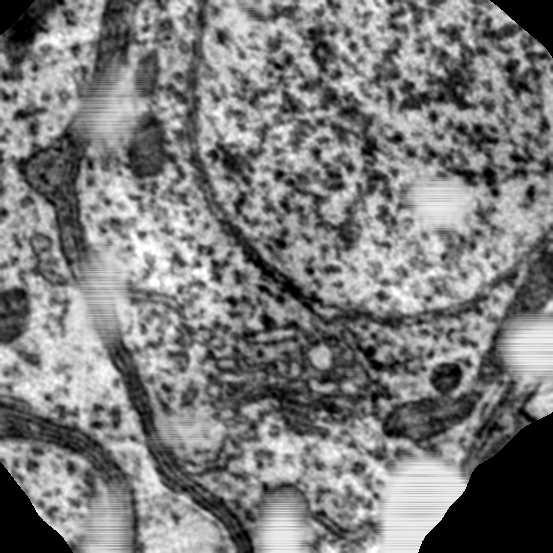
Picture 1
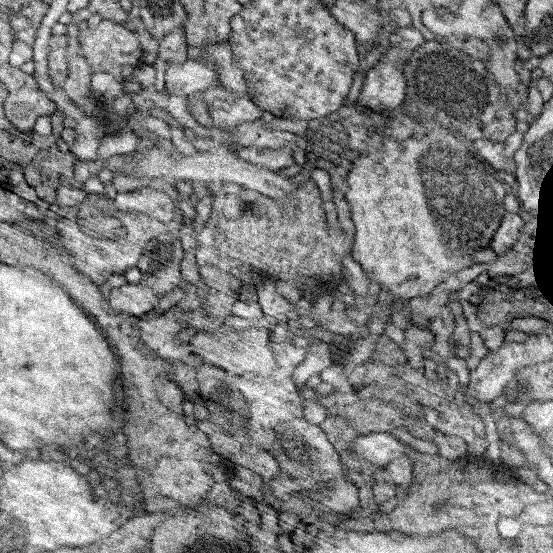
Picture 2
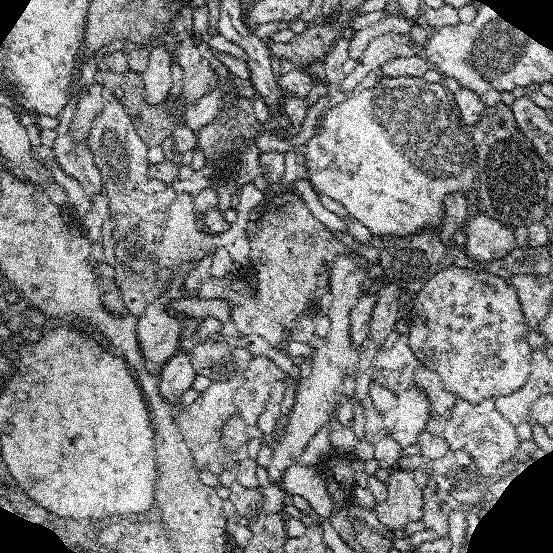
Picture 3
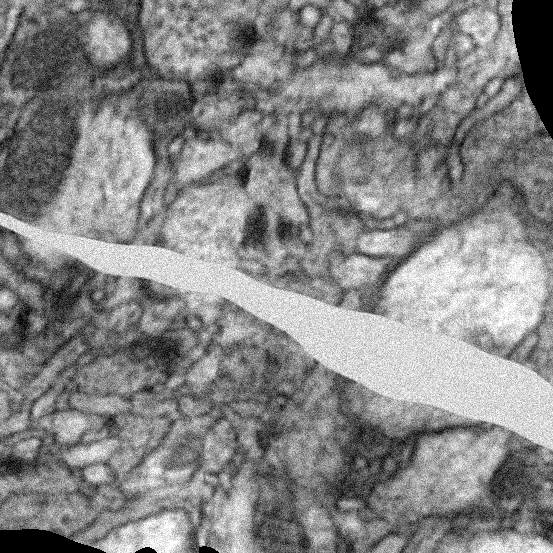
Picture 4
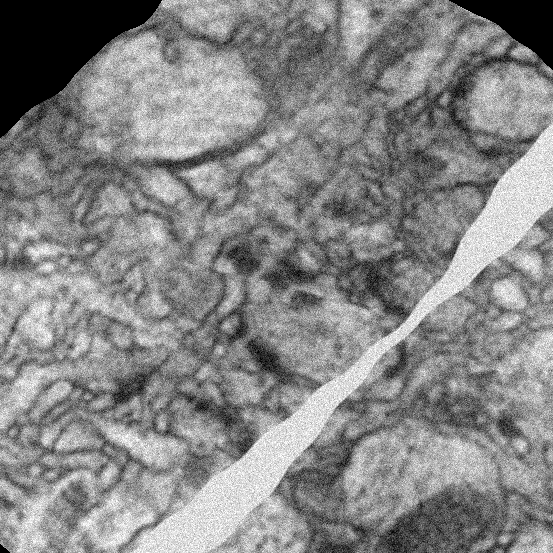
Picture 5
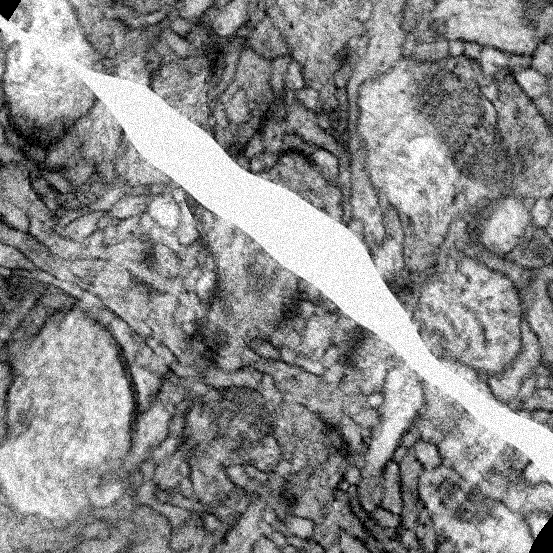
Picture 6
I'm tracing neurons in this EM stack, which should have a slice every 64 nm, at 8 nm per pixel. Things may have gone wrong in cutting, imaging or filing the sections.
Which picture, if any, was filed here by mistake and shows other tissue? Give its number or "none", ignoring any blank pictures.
1

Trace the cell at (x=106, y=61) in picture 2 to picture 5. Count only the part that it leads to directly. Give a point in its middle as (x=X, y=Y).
(x=73, y=437)

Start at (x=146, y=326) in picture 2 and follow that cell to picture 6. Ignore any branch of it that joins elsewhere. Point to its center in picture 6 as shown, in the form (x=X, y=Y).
(x=147, y=382)

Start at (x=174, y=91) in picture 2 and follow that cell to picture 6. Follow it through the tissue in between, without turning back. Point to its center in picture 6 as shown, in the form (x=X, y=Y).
(x=403, y=397)

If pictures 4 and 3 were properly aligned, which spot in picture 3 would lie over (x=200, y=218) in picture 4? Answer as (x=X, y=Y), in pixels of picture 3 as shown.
(x=297, y=246)

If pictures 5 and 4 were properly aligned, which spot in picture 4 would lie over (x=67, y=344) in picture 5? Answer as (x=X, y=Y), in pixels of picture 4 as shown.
(x=446, y=29)

